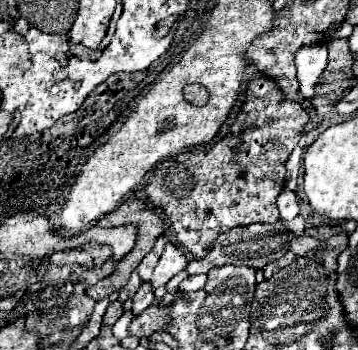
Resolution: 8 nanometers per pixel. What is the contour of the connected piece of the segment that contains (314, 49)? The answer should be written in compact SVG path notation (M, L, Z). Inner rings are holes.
M317 43L311 47L301 47L295 55L297 65L297 79L301 83L301 95L305 99L315 97L315 85L327 65L327 45Z

